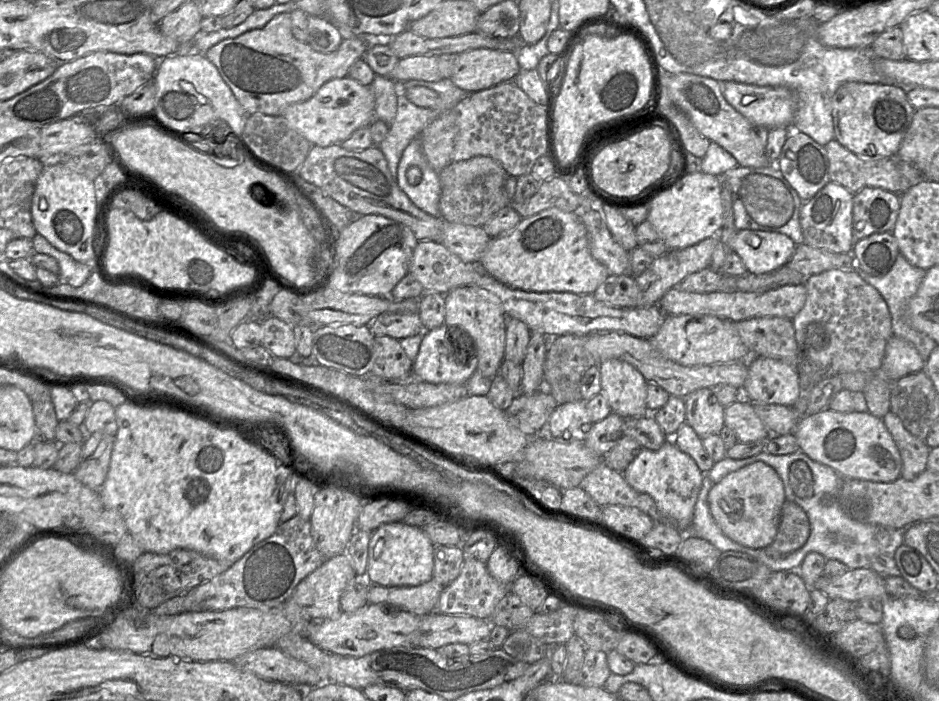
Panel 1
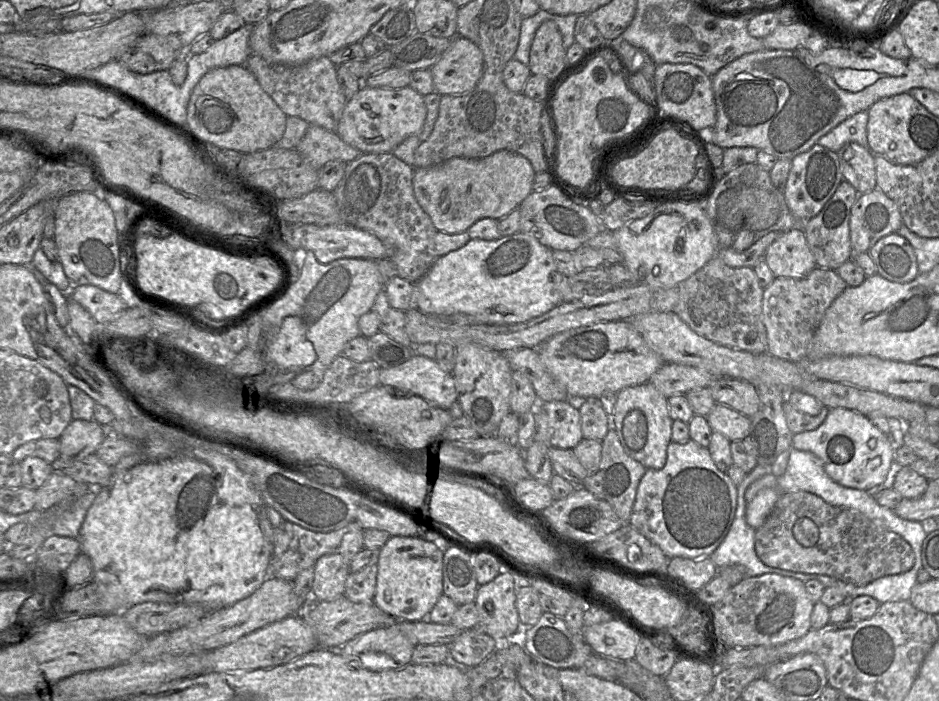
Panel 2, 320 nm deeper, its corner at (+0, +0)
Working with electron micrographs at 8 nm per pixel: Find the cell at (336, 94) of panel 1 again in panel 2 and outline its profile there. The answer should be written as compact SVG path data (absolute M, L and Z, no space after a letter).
M362 85L347 101L336 133L362 153L391 153L407 137L420 134L426 115L424 97L410 86L388 89Z

